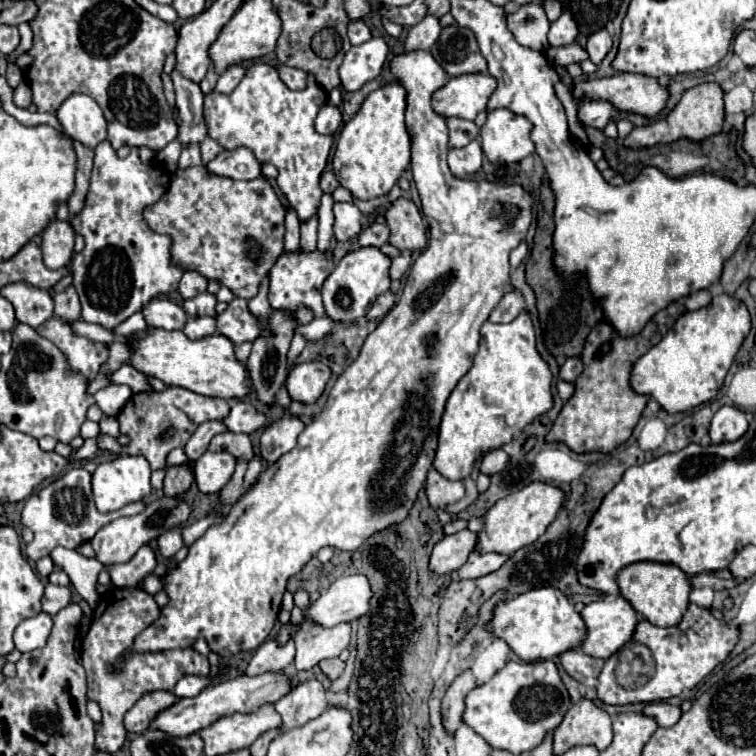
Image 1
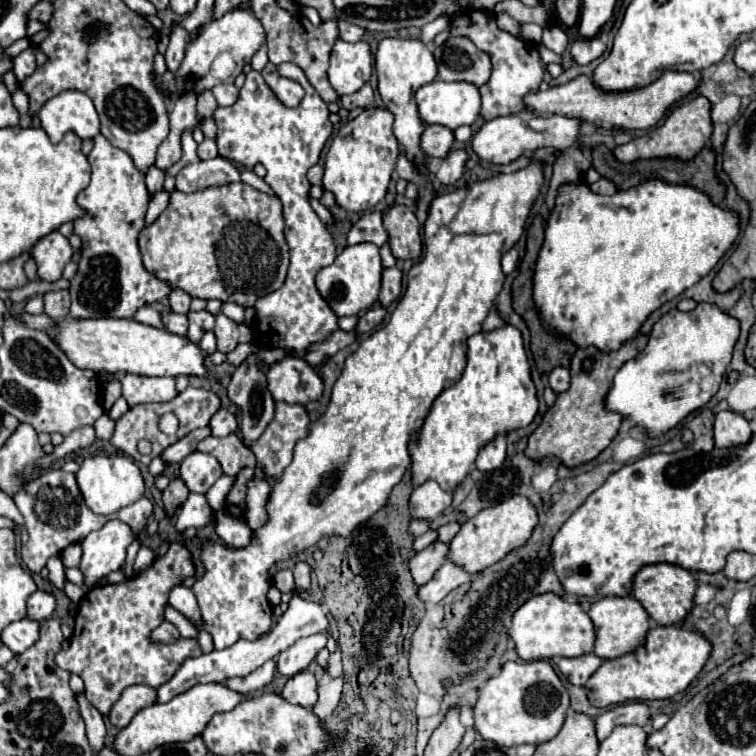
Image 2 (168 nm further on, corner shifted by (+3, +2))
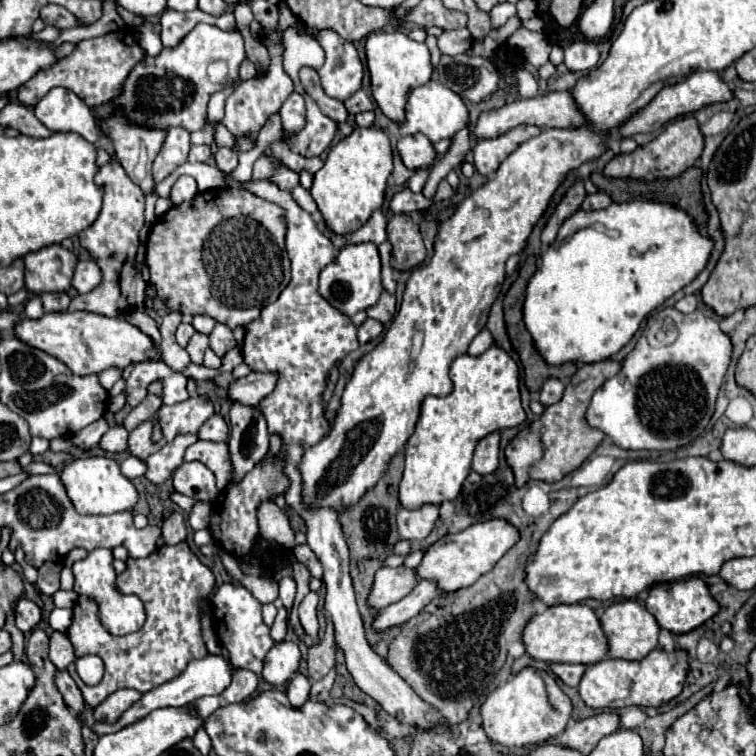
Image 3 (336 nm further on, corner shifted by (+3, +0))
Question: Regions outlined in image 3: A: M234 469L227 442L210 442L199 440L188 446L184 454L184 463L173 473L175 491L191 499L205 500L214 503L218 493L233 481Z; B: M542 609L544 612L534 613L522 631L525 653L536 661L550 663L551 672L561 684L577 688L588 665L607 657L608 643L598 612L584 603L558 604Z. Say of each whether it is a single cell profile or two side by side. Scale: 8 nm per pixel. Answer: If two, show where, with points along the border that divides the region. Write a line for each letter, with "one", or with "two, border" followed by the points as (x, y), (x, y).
A: two, border (184, 461), (201, 461), (213, 473), (216, 485), (221, 490)
B: two, border (550, 663), (572, 662), (585, 663), (587, 665)

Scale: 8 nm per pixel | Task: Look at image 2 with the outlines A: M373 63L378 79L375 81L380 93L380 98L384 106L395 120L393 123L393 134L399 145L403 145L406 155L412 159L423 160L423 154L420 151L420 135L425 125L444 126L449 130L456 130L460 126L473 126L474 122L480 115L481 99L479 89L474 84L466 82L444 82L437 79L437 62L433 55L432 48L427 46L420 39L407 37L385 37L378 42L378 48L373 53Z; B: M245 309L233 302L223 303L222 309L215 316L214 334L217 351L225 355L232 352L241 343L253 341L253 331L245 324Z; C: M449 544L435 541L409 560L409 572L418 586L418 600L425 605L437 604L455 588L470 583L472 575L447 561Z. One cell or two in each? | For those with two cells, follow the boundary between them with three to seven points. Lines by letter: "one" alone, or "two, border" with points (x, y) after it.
A: two, border (436, 79), (422, 85), (414, 95), (419, 119), (425, 124)
B: two, border (221, 310), (235, 322), (244, 323)
C: two, border (446, 561), (425, 583), (418, 587)

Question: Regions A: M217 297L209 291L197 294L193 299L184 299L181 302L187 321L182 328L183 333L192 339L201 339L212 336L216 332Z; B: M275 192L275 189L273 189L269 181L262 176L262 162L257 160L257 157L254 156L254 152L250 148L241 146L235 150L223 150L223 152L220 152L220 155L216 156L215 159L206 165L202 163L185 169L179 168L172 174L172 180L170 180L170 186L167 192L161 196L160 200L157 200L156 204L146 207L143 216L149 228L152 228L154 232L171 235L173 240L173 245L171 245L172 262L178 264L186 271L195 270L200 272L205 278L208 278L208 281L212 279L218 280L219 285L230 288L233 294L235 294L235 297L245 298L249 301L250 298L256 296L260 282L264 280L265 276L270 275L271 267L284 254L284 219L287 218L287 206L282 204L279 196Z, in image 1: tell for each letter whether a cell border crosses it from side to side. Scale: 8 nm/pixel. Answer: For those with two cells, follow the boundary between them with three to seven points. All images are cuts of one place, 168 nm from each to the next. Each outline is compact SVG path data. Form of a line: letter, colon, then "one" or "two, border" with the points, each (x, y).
A: two, border (188, 317), (203, 314), (215, 317)
B: two, border (206, 164), (206, 167), (213, 173), (232, 179), (253, 179), (261, 174)

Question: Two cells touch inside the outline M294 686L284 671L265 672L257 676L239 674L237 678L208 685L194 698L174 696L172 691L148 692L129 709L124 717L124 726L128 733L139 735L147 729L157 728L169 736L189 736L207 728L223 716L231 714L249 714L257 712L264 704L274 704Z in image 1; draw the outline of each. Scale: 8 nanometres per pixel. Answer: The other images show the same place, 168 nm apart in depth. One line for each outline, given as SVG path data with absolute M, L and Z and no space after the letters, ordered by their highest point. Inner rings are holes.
M270 671L257 676L239 674L232 680L225 680L212 686L208 685L194 698L180 699L171 708L159 713L153 720L150 729L157 728L169 736L189 736L189 734L198 733L202 728L207 728L223 716L238 713L249 714L257 712L264 704L274 704L288 694L293 687L289 676L284 671Z
M172 691L148 692L129 709L124 717L124 726L128 733L139 735L150 729L153 720L159 713L180 699Z

